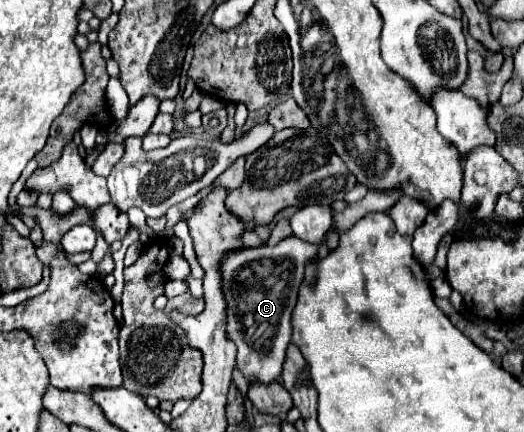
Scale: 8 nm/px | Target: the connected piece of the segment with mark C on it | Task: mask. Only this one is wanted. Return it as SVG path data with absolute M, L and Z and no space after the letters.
M288 237L276 247L240 249L222 261L224 295L228 303L228 337L238 345L238 369L250 379L272 383L280 379L286 347L292 337L292 309L304 283L304 267L318 259L318 245Z

